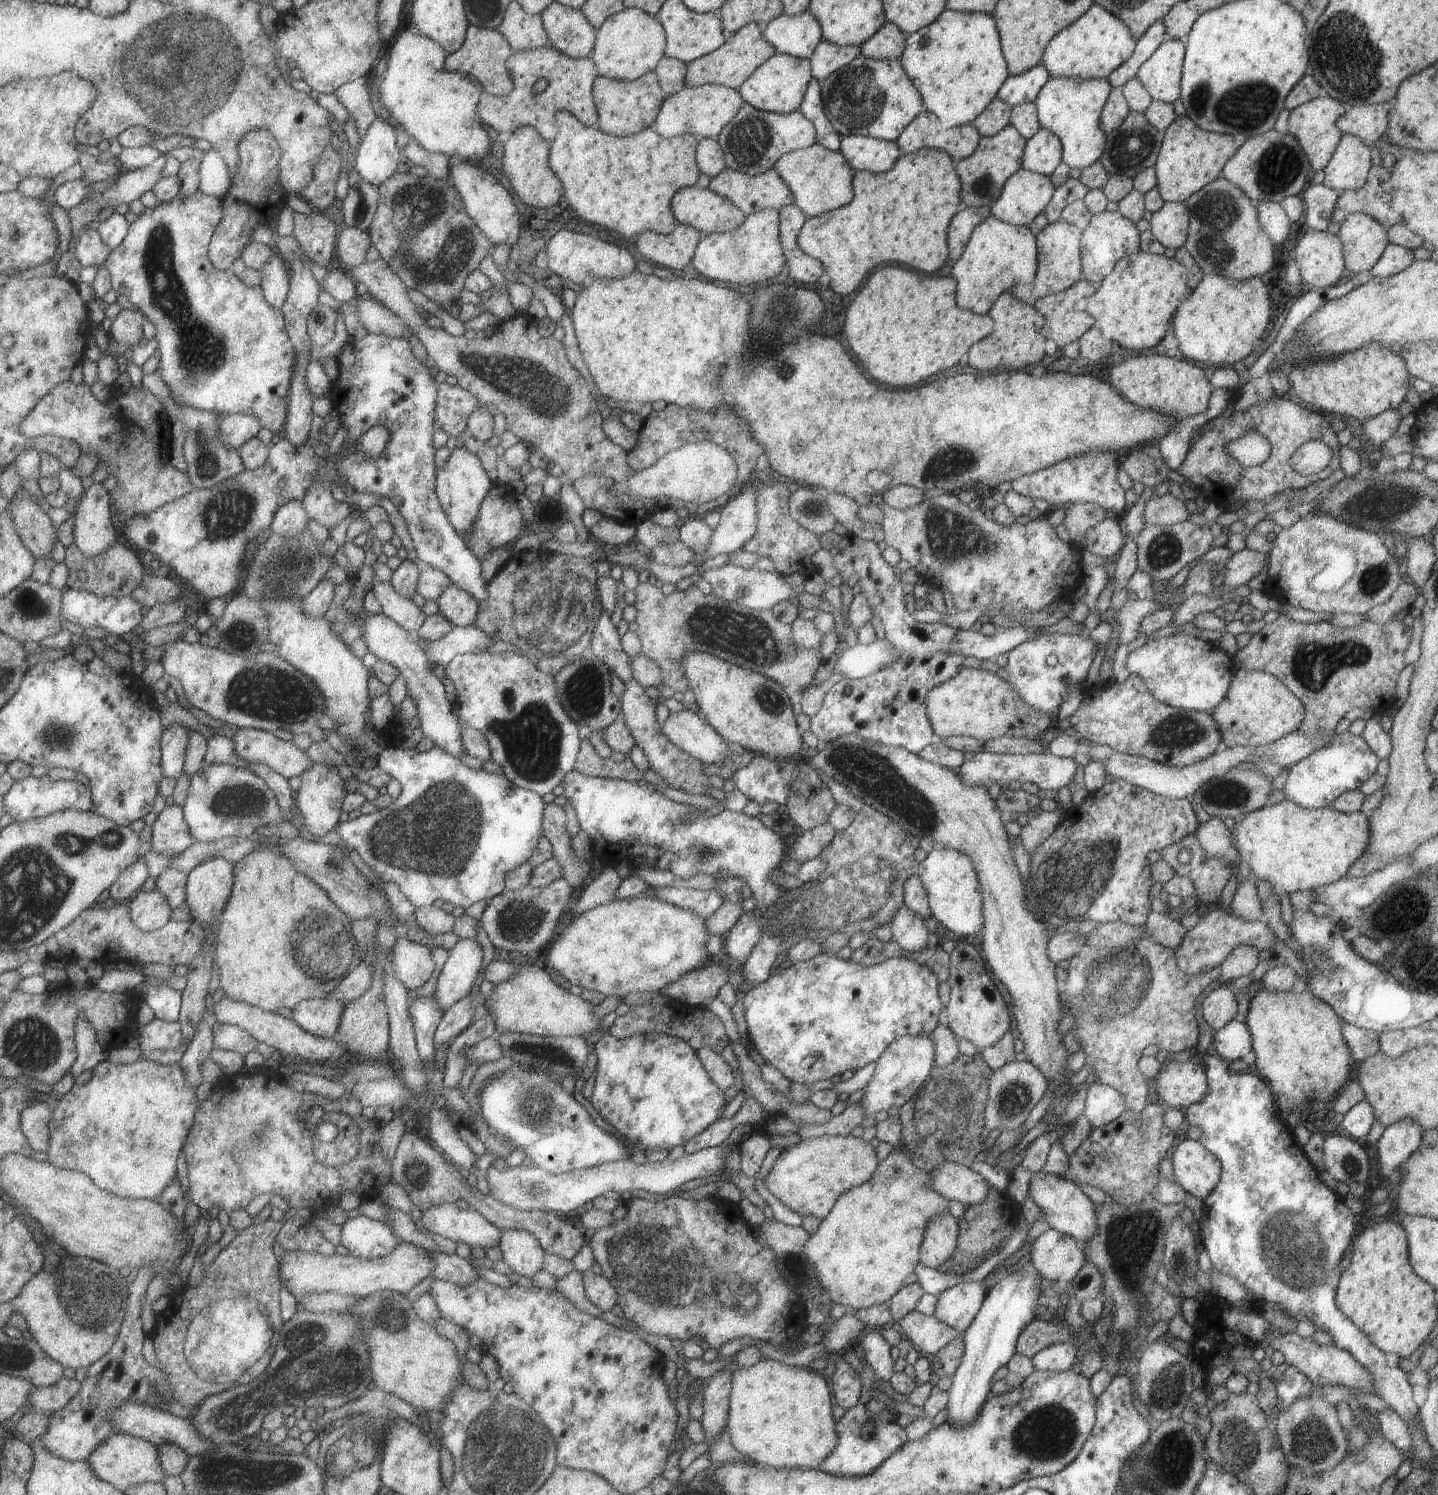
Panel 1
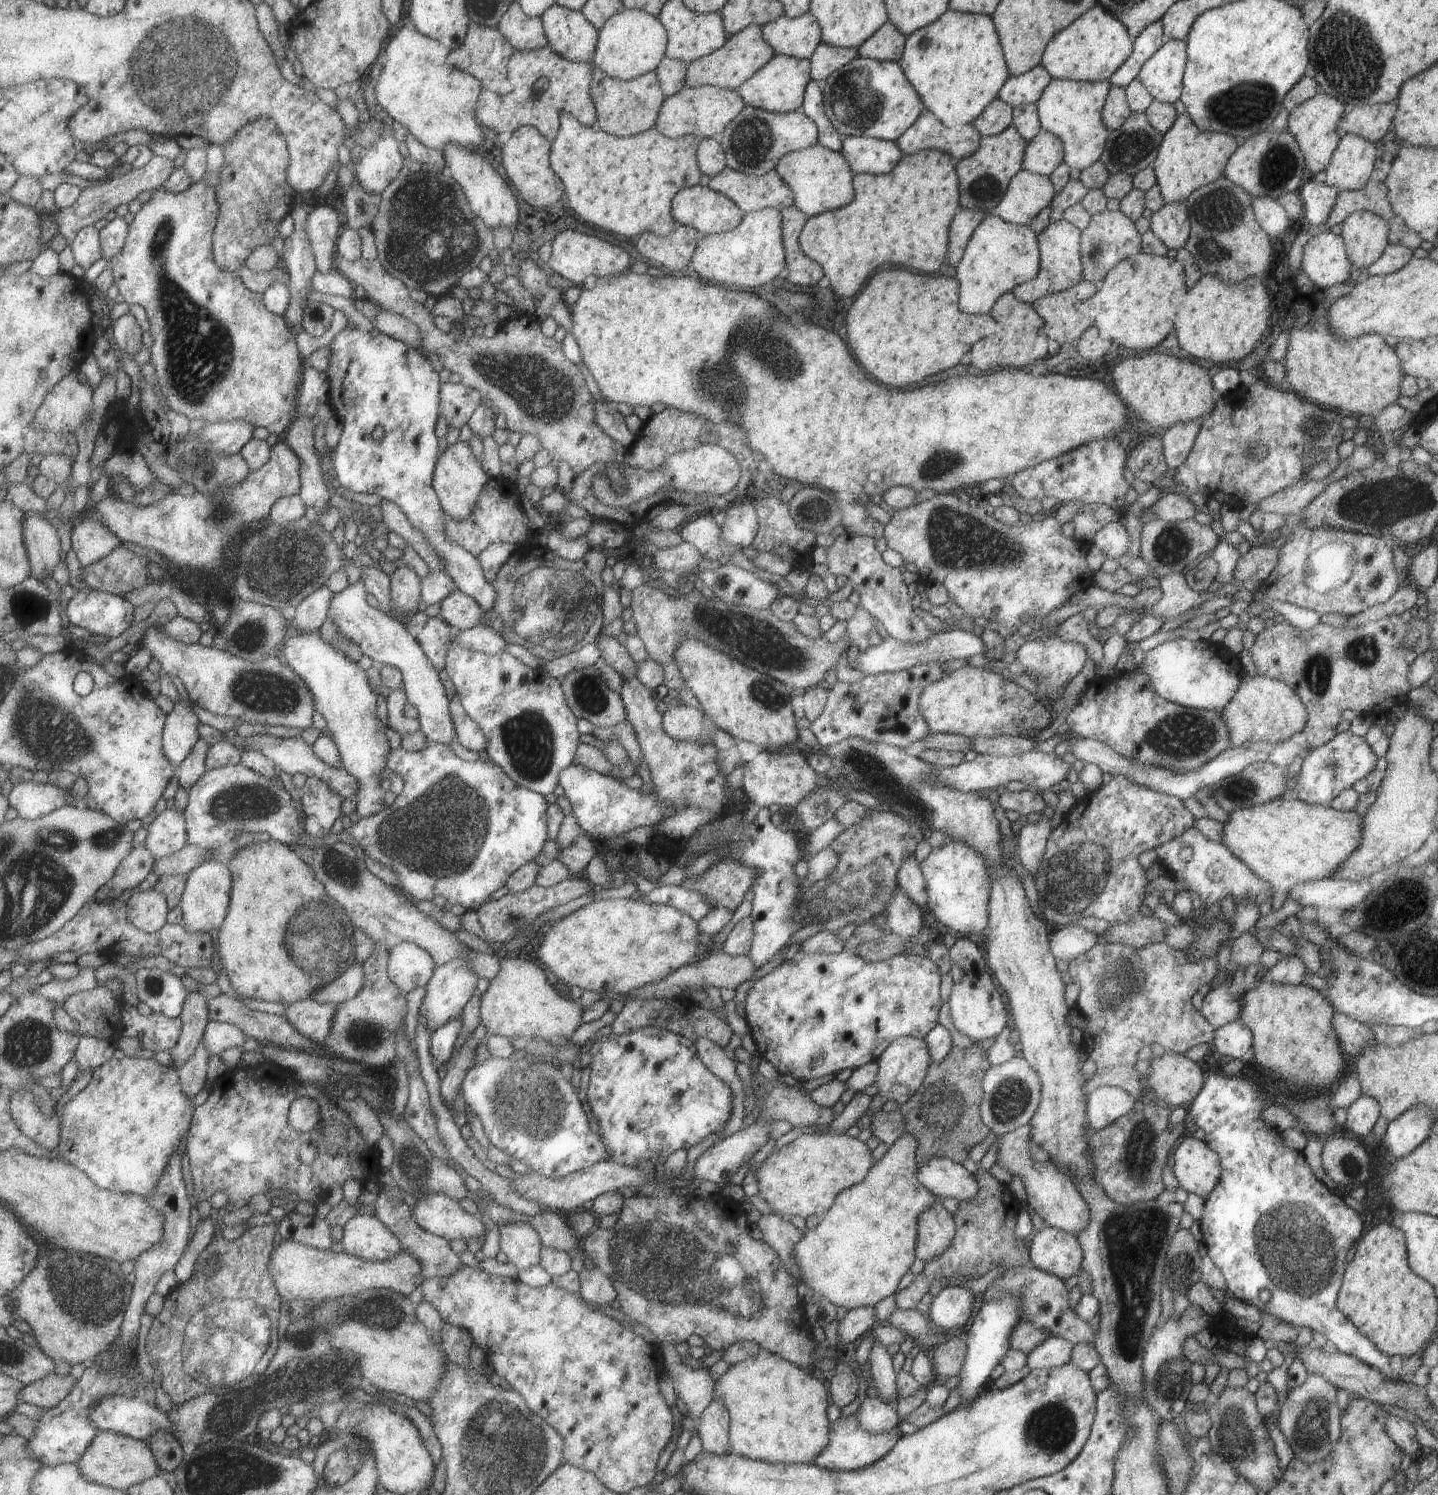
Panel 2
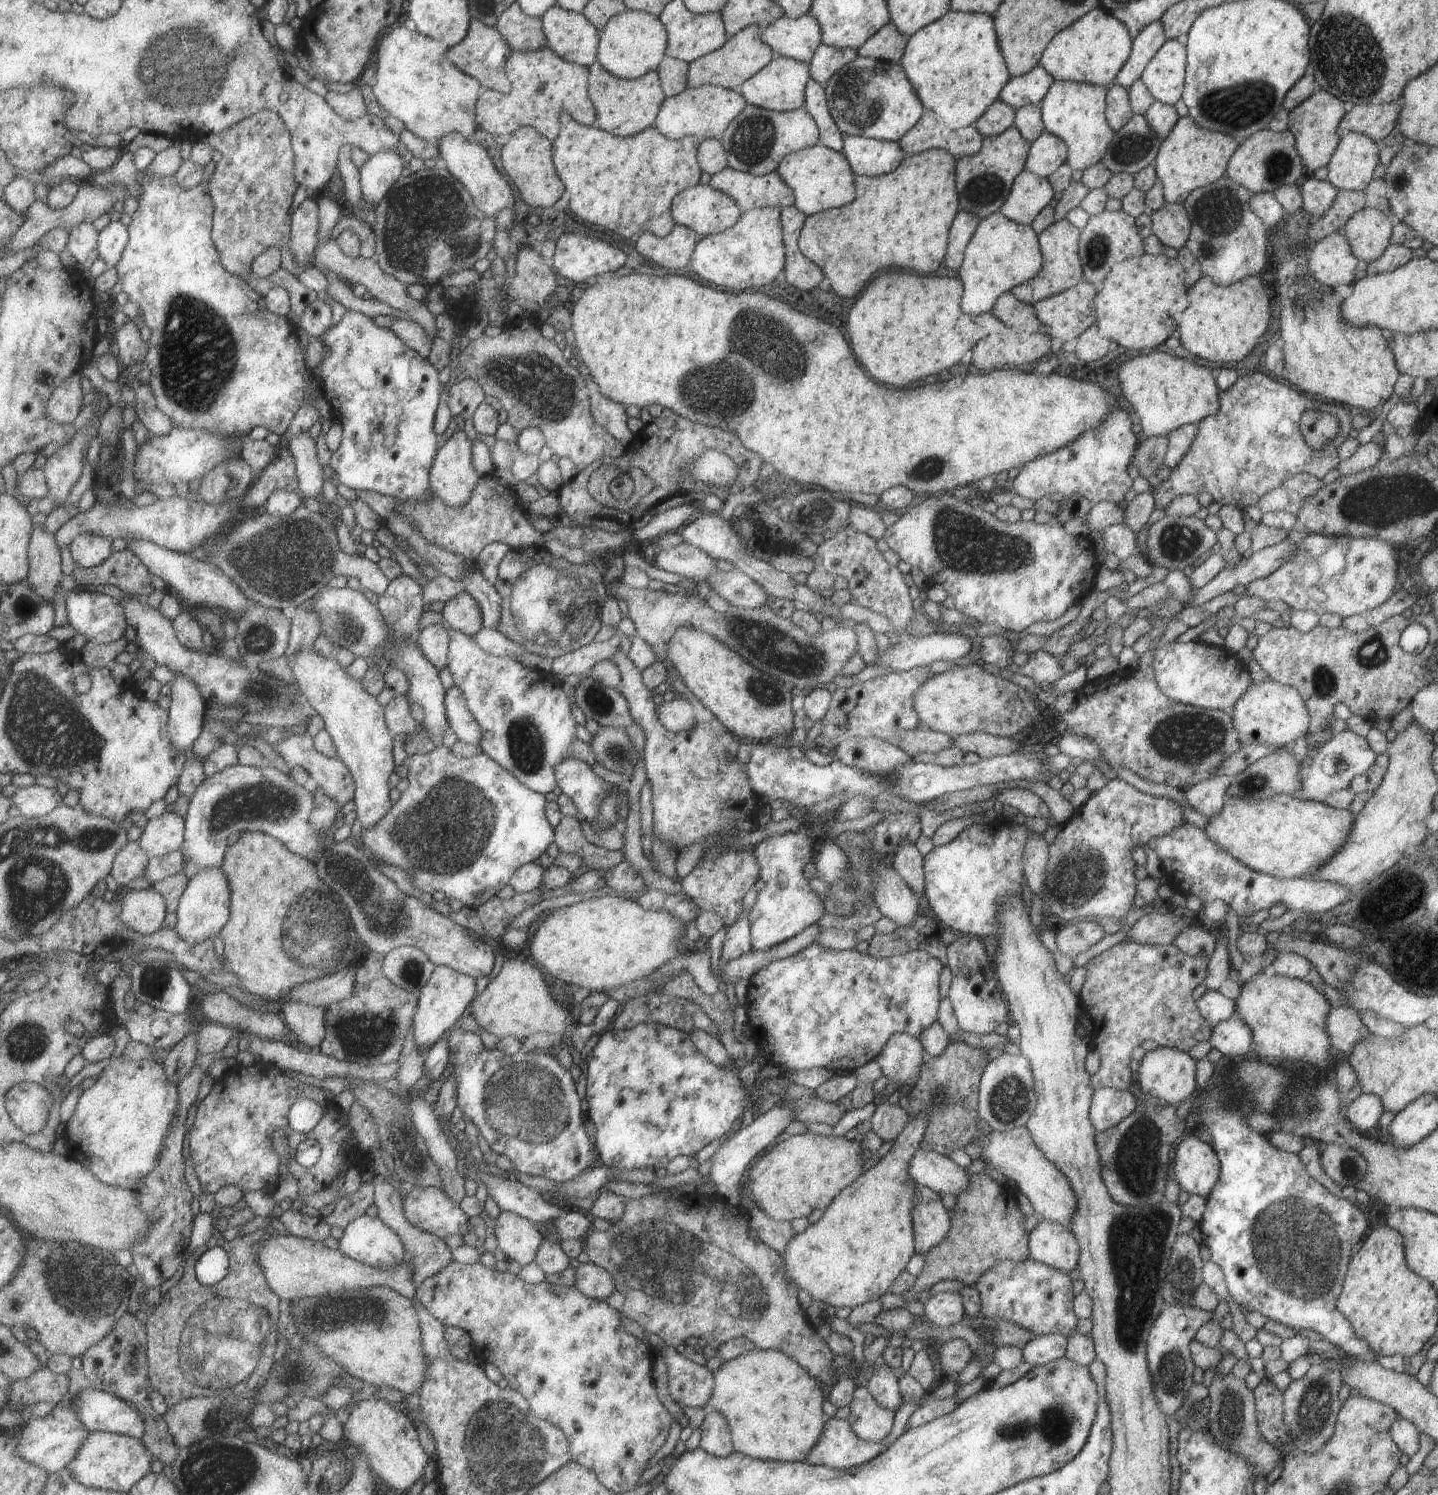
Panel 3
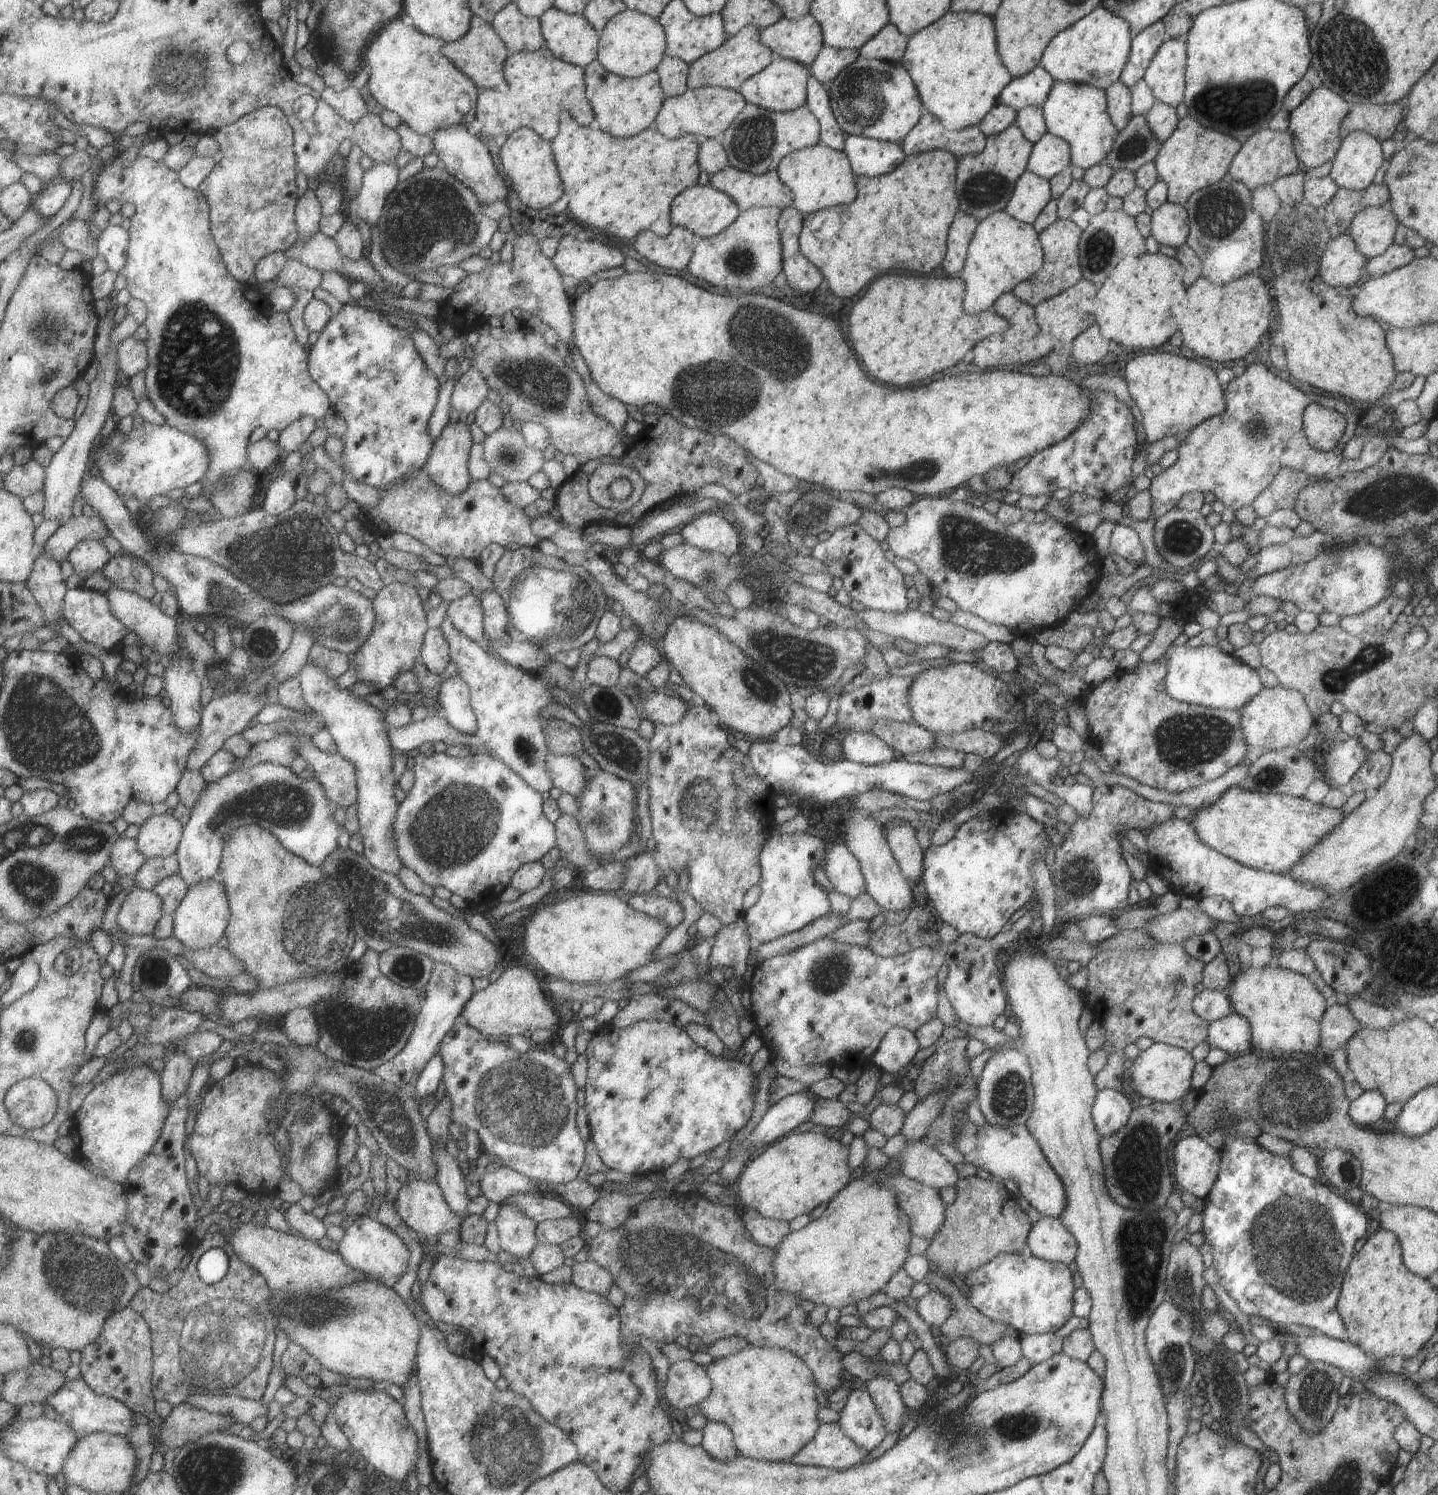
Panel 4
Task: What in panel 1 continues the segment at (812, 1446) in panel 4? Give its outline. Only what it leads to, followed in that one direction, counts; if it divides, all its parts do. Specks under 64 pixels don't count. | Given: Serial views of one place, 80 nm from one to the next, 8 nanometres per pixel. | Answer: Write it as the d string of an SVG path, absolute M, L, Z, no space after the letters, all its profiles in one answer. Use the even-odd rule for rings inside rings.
M856 1404L847 1409L843 1416L836 1421L834 1431L837 1433L837 1442L834 1449L821 1461L820 1468L829 1474L842 1477L858 1477L872 1473L877 1465L881 1464L892 1452L895 1452L906 1440L905 1431L895 1421L874 1420L872 1435L864 1437L862 1426L867 1421L864 1405Z

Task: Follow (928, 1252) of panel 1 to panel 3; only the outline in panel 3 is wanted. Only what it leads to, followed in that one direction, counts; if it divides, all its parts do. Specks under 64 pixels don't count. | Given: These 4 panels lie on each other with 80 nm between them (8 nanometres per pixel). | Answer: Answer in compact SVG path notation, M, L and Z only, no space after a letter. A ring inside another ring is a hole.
M917 1183L914 1184L914 1193L916 1203L910 1208L914 1249L917 1254L924 1254L928 1248L946 1237L950 1220L940 1195Z

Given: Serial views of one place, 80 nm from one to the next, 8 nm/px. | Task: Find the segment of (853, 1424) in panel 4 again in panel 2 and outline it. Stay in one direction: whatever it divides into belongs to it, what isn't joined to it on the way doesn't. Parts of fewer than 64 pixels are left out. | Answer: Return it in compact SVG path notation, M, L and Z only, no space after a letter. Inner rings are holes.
M864 1396L856 1410L858 1427L870 1435L876 1435L897 1427L899 1418L887 1402L877 1397Z

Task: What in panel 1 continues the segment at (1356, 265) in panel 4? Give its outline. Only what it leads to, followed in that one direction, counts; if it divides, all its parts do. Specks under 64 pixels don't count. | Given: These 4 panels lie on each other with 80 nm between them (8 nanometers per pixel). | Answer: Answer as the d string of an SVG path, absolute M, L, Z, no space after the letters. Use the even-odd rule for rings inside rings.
M1309 230L1296 243L1293 256L1298 264L1303 286L1323 289L1341 282L1345 260L1342 242L1337 235Z

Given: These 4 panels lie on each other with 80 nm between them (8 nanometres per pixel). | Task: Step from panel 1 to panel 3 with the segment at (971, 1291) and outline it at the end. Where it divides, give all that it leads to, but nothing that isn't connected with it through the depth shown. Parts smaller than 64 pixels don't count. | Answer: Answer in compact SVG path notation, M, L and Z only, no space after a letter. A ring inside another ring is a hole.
M956 1290L933 1293L922 1304L922 1308L930 1324L936 1326L955 1324L965 1316L959 1292Z

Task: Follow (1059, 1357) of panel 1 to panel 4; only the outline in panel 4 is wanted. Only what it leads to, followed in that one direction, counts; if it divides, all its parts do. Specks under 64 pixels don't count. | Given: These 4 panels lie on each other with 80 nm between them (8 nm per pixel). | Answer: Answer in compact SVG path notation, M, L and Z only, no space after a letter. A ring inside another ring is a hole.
M1041 1333L1020 1336L1022 1356L1032 1365L1062 1352L1062 1337L1055 1333Z

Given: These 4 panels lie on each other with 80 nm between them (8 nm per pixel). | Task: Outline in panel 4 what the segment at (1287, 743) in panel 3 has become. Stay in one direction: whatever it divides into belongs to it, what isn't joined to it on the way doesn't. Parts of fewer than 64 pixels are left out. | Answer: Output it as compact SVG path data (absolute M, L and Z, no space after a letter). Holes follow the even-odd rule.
M1280 684L1272 688L1263 687L1239 712L1245 744L1265 751L1297 746L1309 734L1311 724L1315 723L1302 694L1283 688Z

